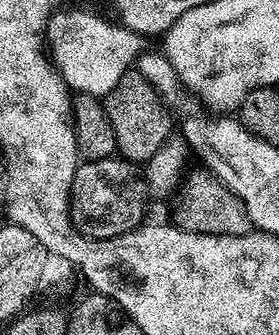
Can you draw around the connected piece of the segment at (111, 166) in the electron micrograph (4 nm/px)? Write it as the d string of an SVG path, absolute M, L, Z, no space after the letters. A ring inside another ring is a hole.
M85 159L78 162L69 190L69 216L75 229L89 239L110 239L142 226L147 184L138 164L128 159Z

